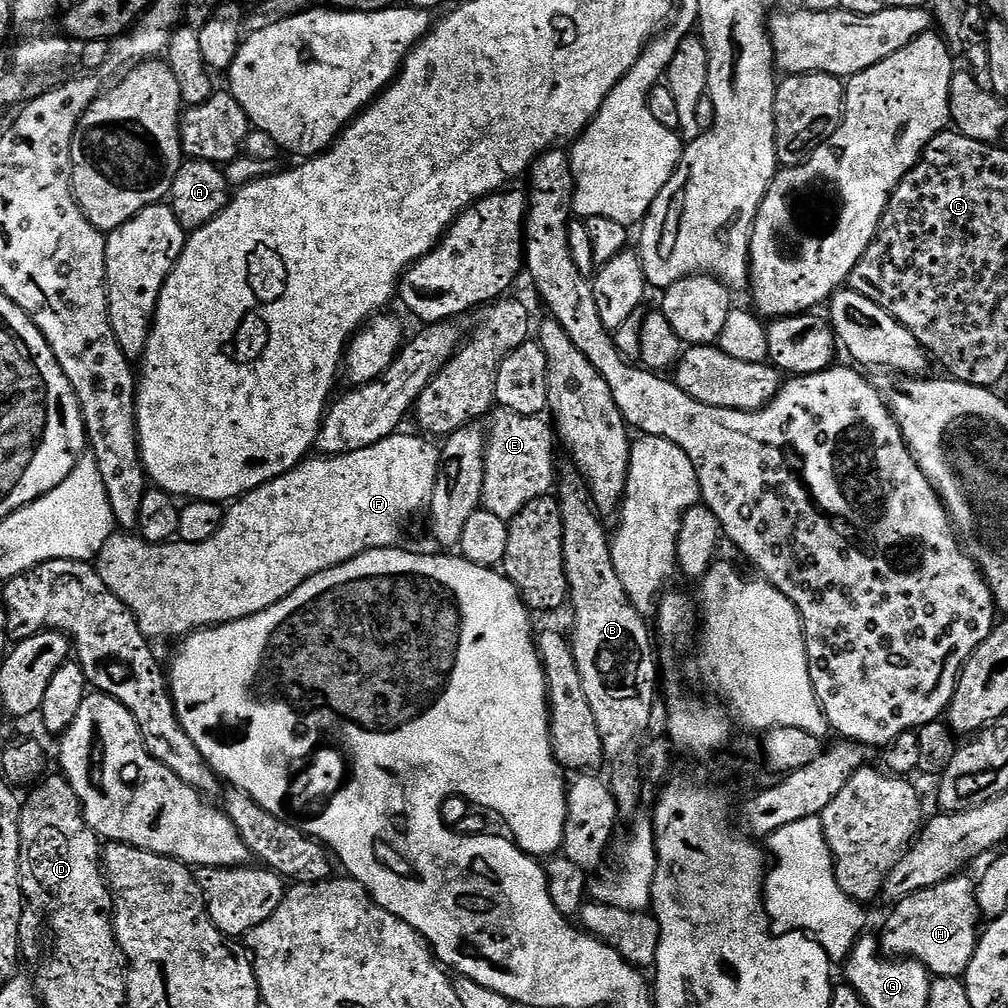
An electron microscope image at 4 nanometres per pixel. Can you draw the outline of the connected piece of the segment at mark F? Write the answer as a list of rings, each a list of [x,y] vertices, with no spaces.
[[[404,435],[388,436],[382,442],[374,442],[374,446],[366,446],[366,450],[350,454],[305,459],[297,468],[235,501],[225,511],[222,526],[206,542],[147,544],[136,534],[113,534],[96,556],[96,573],[132,611],[142,634],[152,642],[162,636],[183,638],[201,628],[250,618],[282,602],[302,582],[336,564],[344,564],[372,548],[390,548],[401,543],[404,523],[415,512],[423,513],[432,499],[441,453],[423,435]]]

